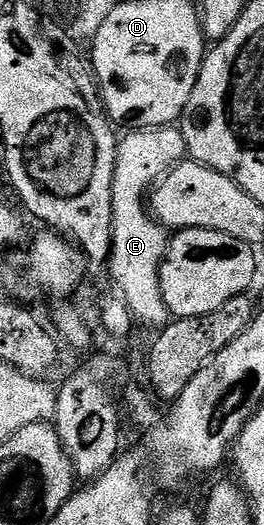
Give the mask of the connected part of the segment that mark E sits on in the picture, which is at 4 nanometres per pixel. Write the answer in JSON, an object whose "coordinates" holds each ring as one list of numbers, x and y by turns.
{"coordinates":[[178,126,150,127,144,131,132,130,118,140,113,177,113,225,111,226,111,279,115,282,132,316,147,327,162,329,169,322,169,312,161,297,159,267,167,252,168,232,151,218,145,200,155,184,171,168,184,162,187,146,182,130]]}

